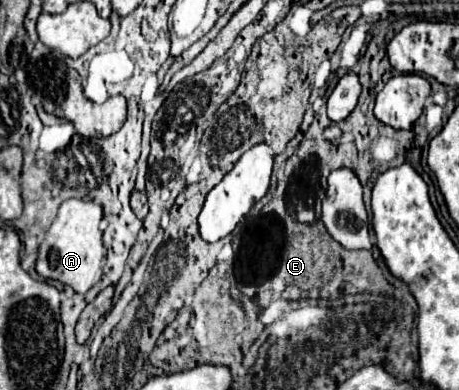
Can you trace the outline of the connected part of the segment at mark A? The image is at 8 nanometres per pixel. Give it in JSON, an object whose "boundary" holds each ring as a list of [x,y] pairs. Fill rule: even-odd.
{"boundary":[[[71,198],[62,202],[56,220],[46,232],[44,242],[38,248],[36,272],[44,278],[58,280],[66,286],[72,286],[76,292],[88,292],[102,276],[102,260],[106,256],[106,248],[102,241],[103,232],[98,224],[103,218],[103,211],[91,198]]]}

